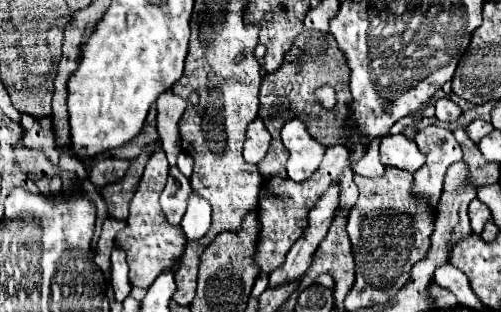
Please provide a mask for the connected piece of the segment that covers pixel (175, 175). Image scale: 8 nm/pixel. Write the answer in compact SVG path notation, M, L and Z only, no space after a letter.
M171 167L169 177L167 177L167 185L161 193L161 207L163 207L165 217L171 225L181 223L185 209L187 209L189 195L191 195L189 179L185 175L181 175L181 171L177 167Z

